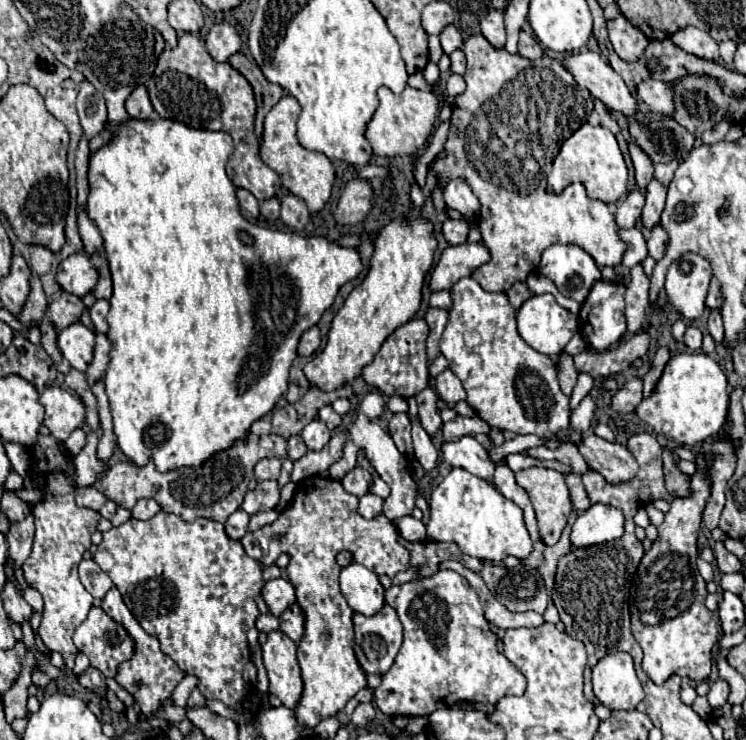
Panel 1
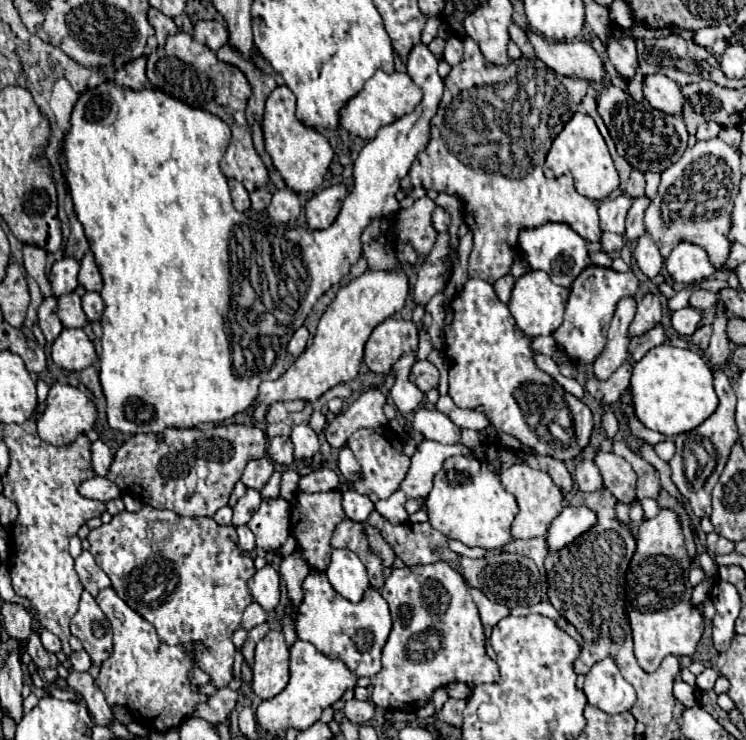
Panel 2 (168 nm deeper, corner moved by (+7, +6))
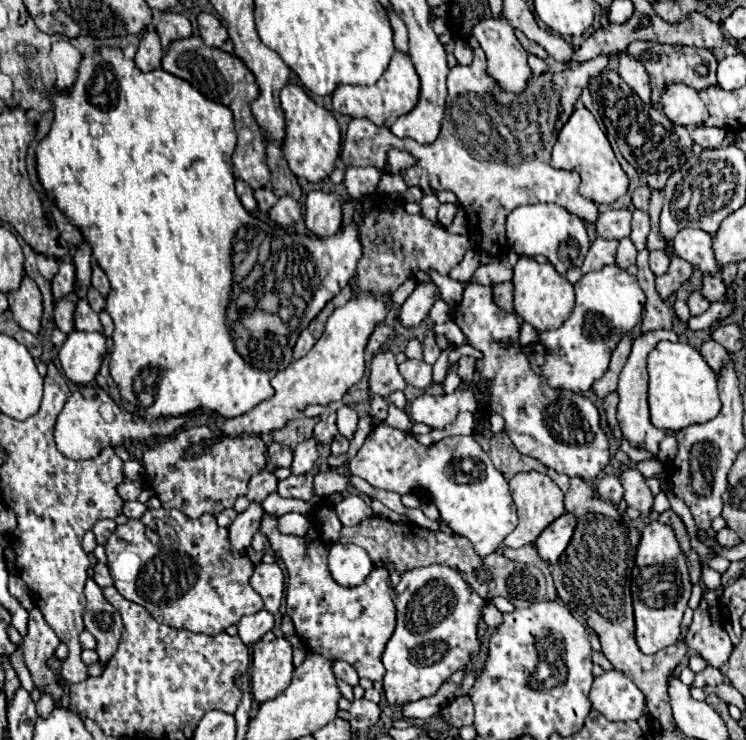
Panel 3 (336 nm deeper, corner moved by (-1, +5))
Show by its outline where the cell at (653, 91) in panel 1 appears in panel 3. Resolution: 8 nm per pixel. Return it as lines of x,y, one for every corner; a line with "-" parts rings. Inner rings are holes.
672,84
662,94
662,108
668,120
680,126
702,126
708,118
708,110
694,88
686,84

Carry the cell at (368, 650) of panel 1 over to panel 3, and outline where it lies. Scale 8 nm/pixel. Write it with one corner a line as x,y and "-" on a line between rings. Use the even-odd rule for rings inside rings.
268,514
262,518
260,532
268,536
274,552
288,570
286,614
292,618
296,634
302,638
302,642
328,660
344,660
352,664
360,678
368,678
372,682
382,680
384,664
380,656
396,626
396,608
388,584
390,570
386,562
376,562
360,586
344,588
332,578
328,570
330,544
320,538
306,542
306,538
300,536
280,534
278,518

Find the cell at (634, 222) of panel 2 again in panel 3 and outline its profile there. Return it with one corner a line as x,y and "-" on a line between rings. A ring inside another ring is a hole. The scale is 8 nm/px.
632,210
632,242
638,250
644,250
646,248
646,236
650,232
650,220
648,220
648,214
646,212
640,212
640,210

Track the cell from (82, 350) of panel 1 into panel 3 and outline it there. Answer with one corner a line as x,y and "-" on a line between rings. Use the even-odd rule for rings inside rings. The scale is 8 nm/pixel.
74,330
60,348
60,364
74,384
90,384
106,356
106,338
98,332

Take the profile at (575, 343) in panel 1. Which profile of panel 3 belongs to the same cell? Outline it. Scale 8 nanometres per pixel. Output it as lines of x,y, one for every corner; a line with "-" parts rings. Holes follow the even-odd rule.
522,322
522,326
520,326
520,344
524,346
524,344
534,344
536,342
536,336
538,336
538,332
530,326
530,324
526,324
526,322

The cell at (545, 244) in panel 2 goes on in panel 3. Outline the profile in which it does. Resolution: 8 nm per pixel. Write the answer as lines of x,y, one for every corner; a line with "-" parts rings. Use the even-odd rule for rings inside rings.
536,202
536,204
526,204
526,206
518,206
510,212
510,216
506,218
506,238
510,248
520,254
520,256
546,256
548,262
554,264
554,268
560,274
566,274
568,268
574,266
572,258
570,258
570,248
574,248
576,242
576,250
578,250
578,262
584,258
584,254
590,248
590,240
586,234
586,226
584,222
570,214
566,208
558,206
558,204
548,204
548,202

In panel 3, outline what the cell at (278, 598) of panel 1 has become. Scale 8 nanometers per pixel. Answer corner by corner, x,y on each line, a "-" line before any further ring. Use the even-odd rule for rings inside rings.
256,564
254,574
250,578
250,586
262,596
264,610
270,614
278,614
282,596
284,596
284,572
278,564

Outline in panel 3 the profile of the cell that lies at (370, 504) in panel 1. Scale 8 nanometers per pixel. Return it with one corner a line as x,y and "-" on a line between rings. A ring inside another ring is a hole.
344,496
342,502
334,506
334,510
342,526
356,526
360,520
366,520
368,516
372,516
372,508
360,496

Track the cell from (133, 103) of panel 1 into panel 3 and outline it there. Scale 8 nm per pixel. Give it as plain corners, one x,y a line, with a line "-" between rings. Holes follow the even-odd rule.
150,26
150,28
146,30
146,34
140,38
140,46
138,46
138,52
136,52
134,62
136,62
136,66
138,66
140,70
148,72
148,70
160,66
162,56
164,56
164,50
162,50
162,46
160,46
160,36
158,36
158,32

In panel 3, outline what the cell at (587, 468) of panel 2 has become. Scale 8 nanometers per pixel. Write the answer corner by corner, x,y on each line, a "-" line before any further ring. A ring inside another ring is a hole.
604,476
604,478
600,478
598,494
604,500
612,500
614,504
618,504
624,498
624,488
616,476

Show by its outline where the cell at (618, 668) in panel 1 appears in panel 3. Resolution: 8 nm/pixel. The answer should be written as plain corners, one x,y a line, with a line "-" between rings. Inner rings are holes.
608,670
594,678
590,702
610,722
638,720
644,714
644,694
618,670

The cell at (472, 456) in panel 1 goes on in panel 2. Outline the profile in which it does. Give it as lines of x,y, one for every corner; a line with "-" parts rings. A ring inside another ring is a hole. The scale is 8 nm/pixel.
426,407
416,409
412,427
414,431
420,431
426,439
438,441
442,445
460,443
460,427
456,427
446,415
438,413
436,409
426,409

